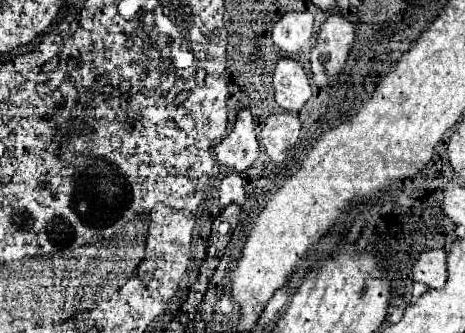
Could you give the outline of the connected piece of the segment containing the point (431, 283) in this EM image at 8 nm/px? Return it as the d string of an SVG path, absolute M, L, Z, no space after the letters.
M428 250L414 264L414 280L426 284L428 288L441 289L448 276L447 256L444 250Z

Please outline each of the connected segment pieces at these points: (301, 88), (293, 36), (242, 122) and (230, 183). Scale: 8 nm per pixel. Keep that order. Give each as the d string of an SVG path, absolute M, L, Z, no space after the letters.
M282 58L278 62L272 76L272 84L276 90L276 104L292 114L300 112L312 94L310 80L304 68L292 58Z
M286 12L272 30L274 44L286 54L294 56L302 52L314 36L314 18L310 12Z
M248 110L238 114L234 130L222 142L216 144L214 152L222 166L228 166L236 172L246 172L260 154L261 146L257 139L256 123Z
M228 174L220 184L220 204L244 204L244 180L240 174Z

